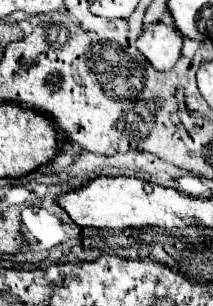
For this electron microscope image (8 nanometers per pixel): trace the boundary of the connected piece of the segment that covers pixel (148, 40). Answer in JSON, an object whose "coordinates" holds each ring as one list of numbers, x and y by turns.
{"coordinates":[[154,22,136,40,136,48,156,70,168,70,176,64,182,50,182,34,164,22]]}

